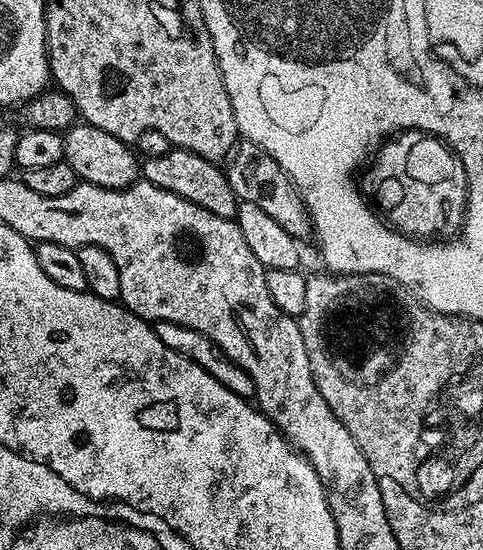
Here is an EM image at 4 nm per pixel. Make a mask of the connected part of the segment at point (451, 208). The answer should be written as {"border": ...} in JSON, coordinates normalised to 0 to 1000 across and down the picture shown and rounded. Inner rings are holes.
{"border":[[[863,236],[832,238],[787,264],[758,309],[758,351],[772,367],[776,358],[774,373],[826,424],[861,436],[925,436],[948,427],[967,389],[967,315],[923,258]]]}

